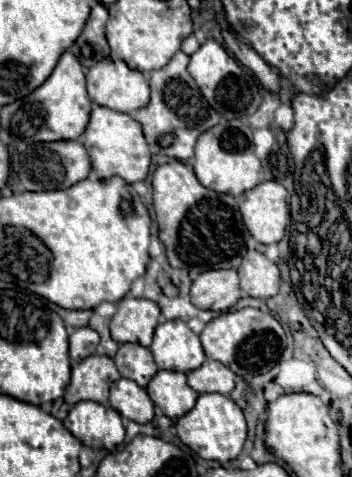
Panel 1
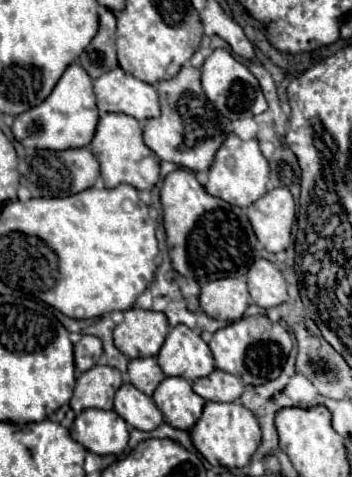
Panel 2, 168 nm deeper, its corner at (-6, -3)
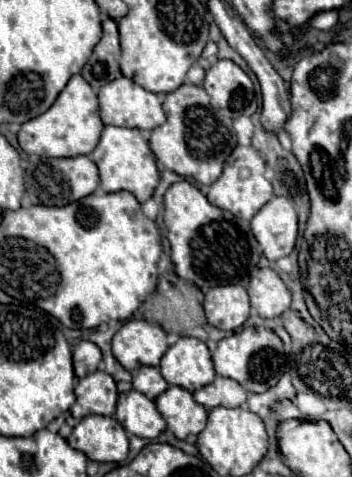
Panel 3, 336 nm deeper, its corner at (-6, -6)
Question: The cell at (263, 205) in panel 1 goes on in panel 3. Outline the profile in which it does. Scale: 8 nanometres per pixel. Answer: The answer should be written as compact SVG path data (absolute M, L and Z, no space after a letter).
M288 197L270 199L250 221L252 233L268 261L292 253L298 239L298 215Z

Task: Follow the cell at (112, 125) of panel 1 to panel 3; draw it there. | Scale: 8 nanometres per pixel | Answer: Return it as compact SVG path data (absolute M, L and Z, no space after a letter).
M114 125L104 127L98 147L88 157L94 159L94 163L100 171L100 187L106 193L130 191L138 199L138 203L144 203L152 197L152 193L160 181L154 153L150 151L150 145L144 141L144 137L140 135L138 129L114 127Z

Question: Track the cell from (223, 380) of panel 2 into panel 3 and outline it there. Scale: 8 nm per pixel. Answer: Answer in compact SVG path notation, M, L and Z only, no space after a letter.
M216 377L210 385L194 393L194 401L204 405L208 411L214 407L240 407L246 401L246 391L228 377Z

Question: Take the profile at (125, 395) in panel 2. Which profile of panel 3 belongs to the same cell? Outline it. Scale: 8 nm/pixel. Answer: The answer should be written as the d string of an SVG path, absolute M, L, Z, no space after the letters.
M134 389L118 395L116 419L128 433L142 439L156 439L166 429L154 401Z

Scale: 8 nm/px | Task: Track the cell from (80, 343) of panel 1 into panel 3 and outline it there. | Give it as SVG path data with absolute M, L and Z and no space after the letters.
M80 341L74 347L74 373L76 377L86 377L98 369L98 363L102 361L102 353L98 347L90 341Z

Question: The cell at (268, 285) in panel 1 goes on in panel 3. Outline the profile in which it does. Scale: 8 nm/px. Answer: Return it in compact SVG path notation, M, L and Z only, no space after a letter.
M270 267L258 269L252 275L252 281L248 285L248 295L250 295L252 309L264 319L282 315L292 301L288 287L282 283L278 273Z

